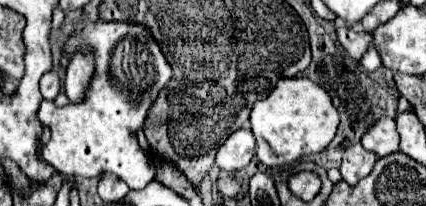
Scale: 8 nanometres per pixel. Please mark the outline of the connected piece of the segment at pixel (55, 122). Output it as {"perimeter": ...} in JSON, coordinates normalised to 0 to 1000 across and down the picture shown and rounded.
{"perimeter":[[[190,97],[153,204],[148,262],[171,282],[204,223],[218,243],[223,320],[200,476],[148,524],[129,524],[124,495],[101,495],[92,524],[92,583],[120,631],[120,670],[101,709],[101,767],[143,845],[218,864],[261,835],[308,922],[340,913],[364,874],[364,796],[326,709],[322,641],[336,621],[373,447],[406,379],[406,340],[354,146],[331,117]]]}

